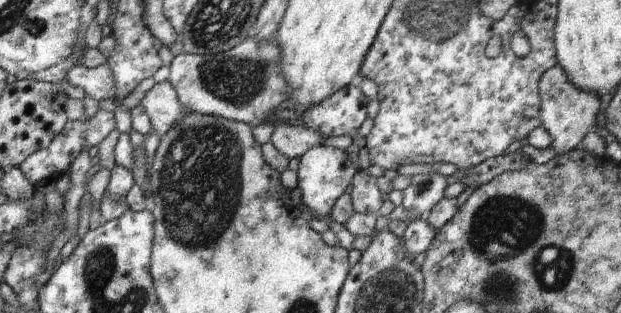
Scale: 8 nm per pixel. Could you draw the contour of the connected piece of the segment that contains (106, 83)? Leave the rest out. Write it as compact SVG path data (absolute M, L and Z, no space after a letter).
M103 64L99 68L83 68L83 66L73 66L67 74L65 80L69 86L73 88L81 88L85 90L85 94L97 102L105 100L105 98L113 98L117 100L117 86L113 80L113 72L109 68L109 64Z

